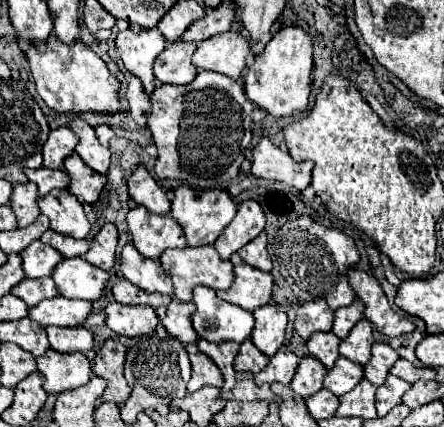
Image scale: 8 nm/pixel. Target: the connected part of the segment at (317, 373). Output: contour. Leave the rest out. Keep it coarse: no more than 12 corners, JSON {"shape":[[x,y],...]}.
{"shape":[[304,356],[290,386],[302,398],[322,388],[326,366]]}

